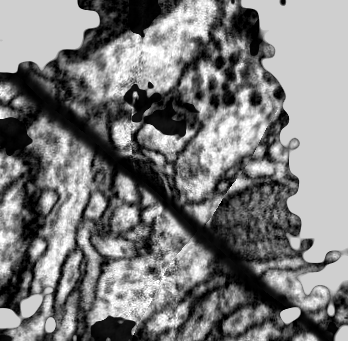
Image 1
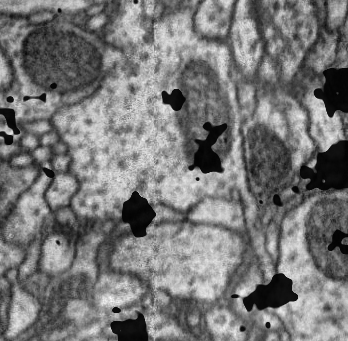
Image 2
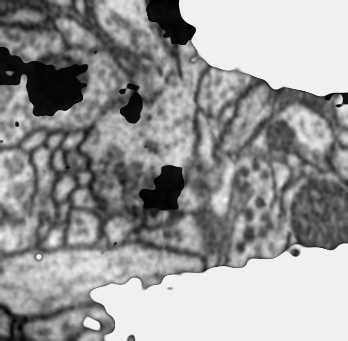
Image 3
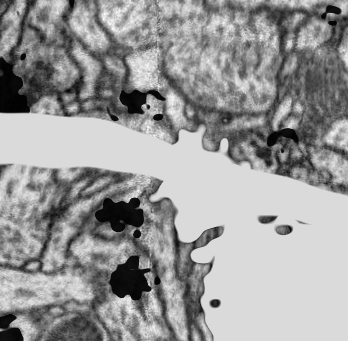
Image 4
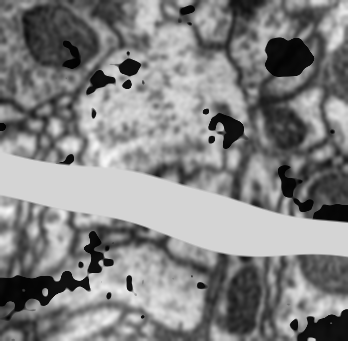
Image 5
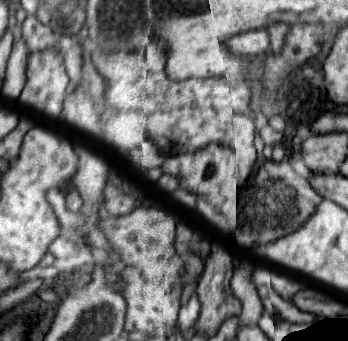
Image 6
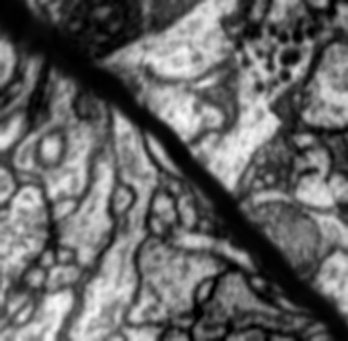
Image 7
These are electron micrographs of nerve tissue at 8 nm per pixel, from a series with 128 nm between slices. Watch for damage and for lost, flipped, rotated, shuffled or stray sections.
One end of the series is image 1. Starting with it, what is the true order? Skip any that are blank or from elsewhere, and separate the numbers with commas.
1, 7, 6, 4, 3, 5, 2

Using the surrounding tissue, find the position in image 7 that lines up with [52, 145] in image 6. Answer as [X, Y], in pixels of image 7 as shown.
[55, 149]

